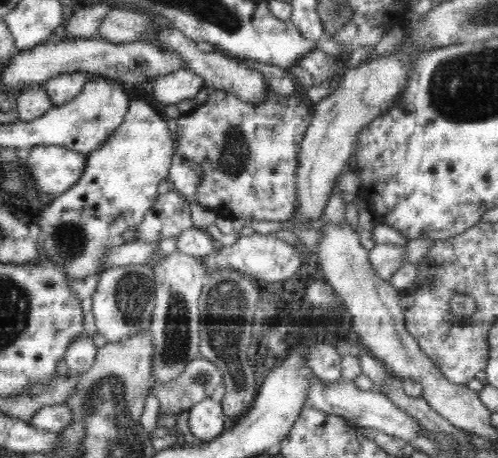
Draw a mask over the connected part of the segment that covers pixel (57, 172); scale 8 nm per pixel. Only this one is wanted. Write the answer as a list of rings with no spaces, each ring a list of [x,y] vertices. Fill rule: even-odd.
[[[35,146],[28,150],[28,170],[41,193],[59,194],[81,178],[87,157],[61,146]]]

